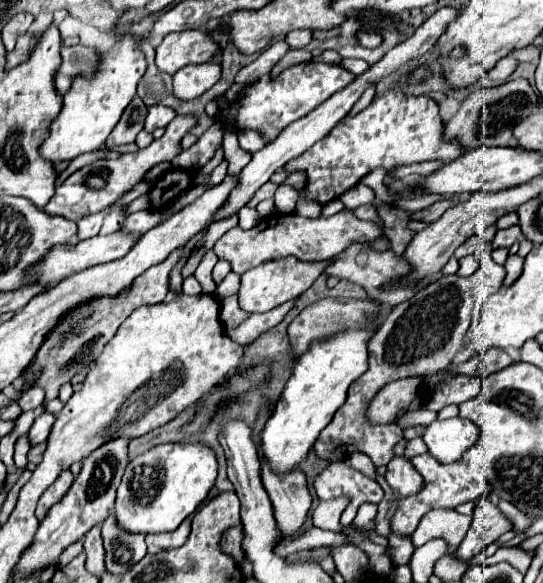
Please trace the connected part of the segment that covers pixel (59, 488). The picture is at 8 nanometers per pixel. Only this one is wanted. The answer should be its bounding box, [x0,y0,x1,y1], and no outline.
[37,471,73,523]

